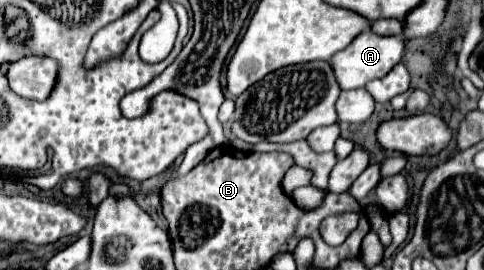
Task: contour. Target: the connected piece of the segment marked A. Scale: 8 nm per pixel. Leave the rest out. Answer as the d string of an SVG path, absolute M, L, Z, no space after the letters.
M373 31L361 33L357 39L351 41L351 45L339 53L333 55L333 71L337 73L337 83L341 89L357 89L365 87L369 81L385 77L397 63L401 63L405 55L405 39L403 37L383 37Z

